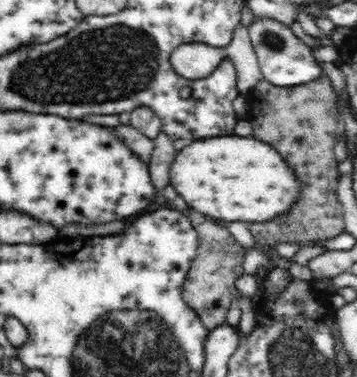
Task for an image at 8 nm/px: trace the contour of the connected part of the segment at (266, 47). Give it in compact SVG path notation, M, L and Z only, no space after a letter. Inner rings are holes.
M257 17L247 29L263 78L268 83L277 87L304 85L323 76L320 64L313 57L312 49L293 34L289 24L267 17Z

